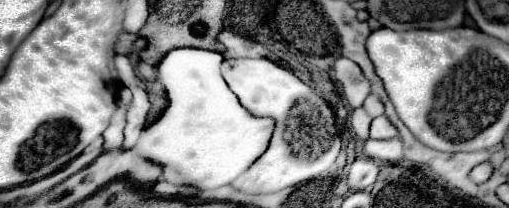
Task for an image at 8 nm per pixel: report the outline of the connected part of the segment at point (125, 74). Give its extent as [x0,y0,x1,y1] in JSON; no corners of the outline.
[110,52,138,86]

